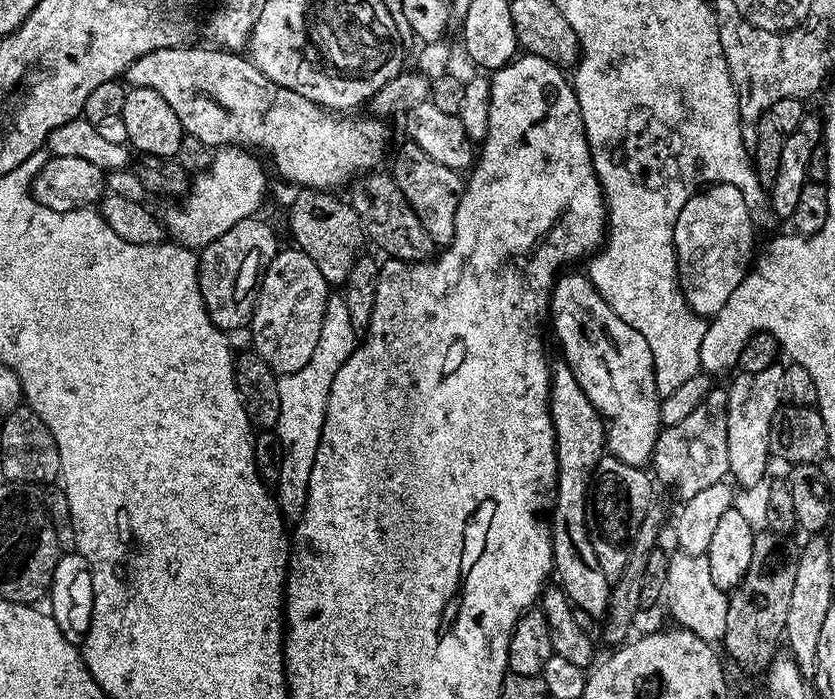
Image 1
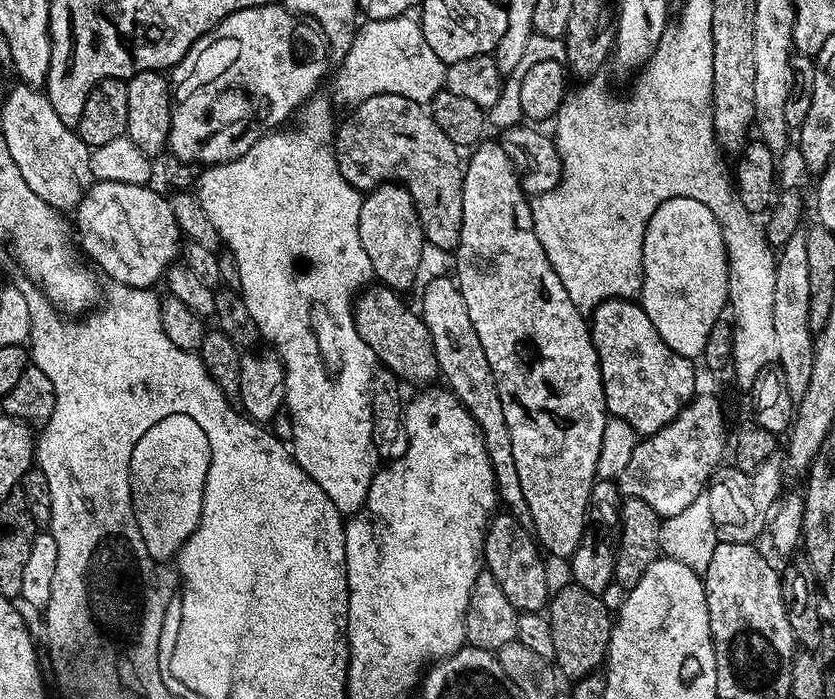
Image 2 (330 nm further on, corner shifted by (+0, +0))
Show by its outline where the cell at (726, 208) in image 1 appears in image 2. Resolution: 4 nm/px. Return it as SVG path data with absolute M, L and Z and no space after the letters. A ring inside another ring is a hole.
M675 196L658 206L647 224L643 240L643 282L640 305L646 310L655 330L676 354L691 360L699 359L705 350L708 336L727 309L729 294L728 258L724 231L716 215L697 199Z

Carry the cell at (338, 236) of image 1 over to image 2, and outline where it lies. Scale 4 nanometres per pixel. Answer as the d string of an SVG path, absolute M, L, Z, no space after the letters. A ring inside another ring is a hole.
M368 286L355 297L352 305L352 317L354 326L370 346L370 350L376 356L377 361L383 367L388 368L401 381L409 380L416 386L424 386L438 376L436 367L436 355L430 338L430 330L426 330L424 320L415 307L407 308L399 291L395 288L383 286Z

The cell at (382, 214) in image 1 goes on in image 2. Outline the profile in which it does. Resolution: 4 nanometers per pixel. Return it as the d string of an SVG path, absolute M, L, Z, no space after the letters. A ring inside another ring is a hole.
M451 275L434 277L420 296L418 311L426 330L430 330L437 369L448 379L445 380L447 387L467 406L468 413L484 435L486 454L492 463L496 490L503 507L505 504L508 507L505 509L517 518L527 517L526 498L510 446L510 430L506 426L506 414L502 414L502 398L498 398L496 379L490 370L490 362L486 362L486 350L482 350L482 342L478 342L474 322L470 322L470 310L466 310L466 298L462 298L460 285Z

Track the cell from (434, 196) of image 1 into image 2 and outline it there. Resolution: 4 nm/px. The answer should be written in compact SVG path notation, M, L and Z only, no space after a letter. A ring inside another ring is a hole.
M384 93L367 98L364 104L359 107L353 107L351 109L350 117L344 121L341 126L335 129L333 137L333 152L336 158L336 165L342 173L342 178L346 180L350 185L354 186L359 192L369 192L378 184L387 184L389 182L399 182L404 185L406 191L410 194L410 198L414 202L416 207L416 213L420 219L420 229L424 231L424 239L429 245L432 244L436 248L448 248L448 250L455 250L460 245L460 235L462 234L462 190L464 189L464 173L462 171L462 156L458 153L458 145L454 142L450 142L450 138L446 138L446 134L442 134L442 130L432 120L431 111L425 105L419 104L417 101L412 101L406 96L400 96L400 94Z

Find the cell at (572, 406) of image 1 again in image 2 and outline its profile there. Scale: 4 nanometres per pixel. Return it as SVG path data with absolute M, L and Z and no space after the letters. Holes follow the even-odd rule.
M503 143L475 145L472 157L467 157L463 165L464 189L462 190L462 234L460 245L454 250L456 256L456 272L454 279L460 285L462 298L466 298L466 310L470 310L470 322L474 322L474 330L478 334L478 342L482 342L482 350L486 350L486 362L490 362L490 370L498 386L498 398L502 398L502 414L506 414L506 426L510 430L510 446L513 447L514 466L517 467L518 478L521 479L523 497L526 498L529 521L540 546L558 557L569 559L583 543L583 536L588 526L588 513L591 505L592 488L597 480L597 462L602 450L602 434L610 417L604 383L600 373L600 359L592 341L592 330L585 313L566 294L566 286L562 286L562 278L550 266L550 258L546 258L546 250L542 250L542 242L538 242L538 234L532 225L532 206L529 197L521 188L521 177L518 169L512 165L508 157L509 149Z

